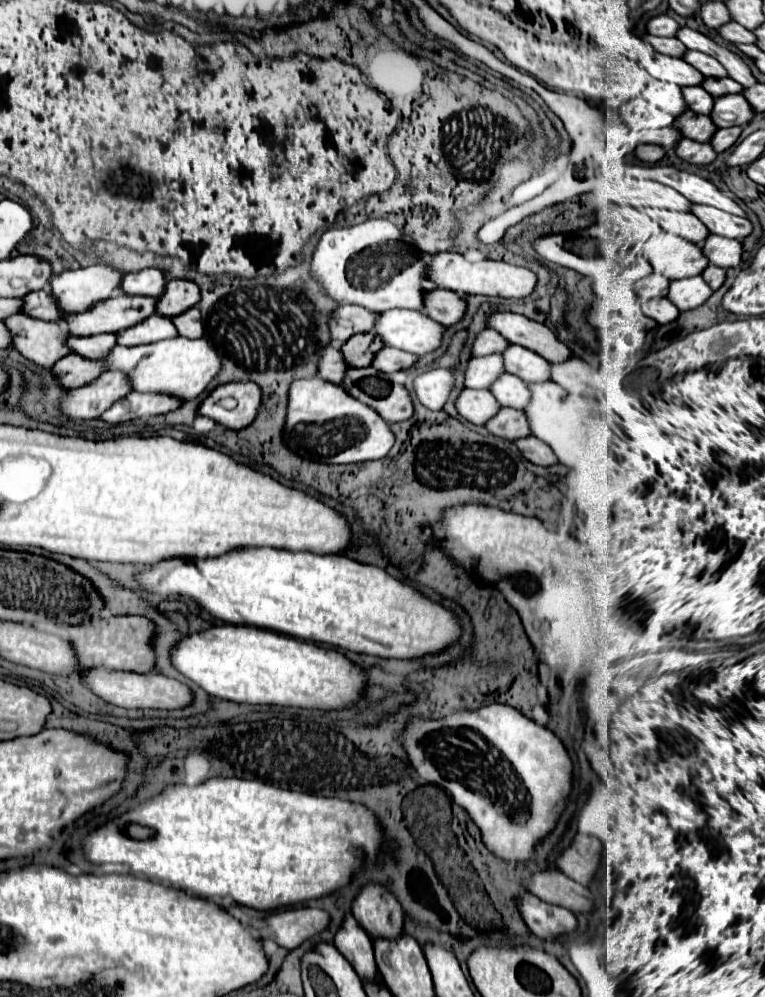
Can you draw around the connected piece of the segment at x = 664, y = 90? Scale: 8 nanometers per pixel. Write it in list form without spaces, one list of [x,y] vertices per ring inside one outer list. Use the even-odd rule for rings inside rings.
[[[655,81],[649,87],[647,97],[649,97],[649,101],[653,101],[653,105],[671,113],[673,117],[681,117],[681,113],[685,113],[689,109],[689,105],[685,103],[685,97],[681,93],[681,87],[673,85],[673,83]]]

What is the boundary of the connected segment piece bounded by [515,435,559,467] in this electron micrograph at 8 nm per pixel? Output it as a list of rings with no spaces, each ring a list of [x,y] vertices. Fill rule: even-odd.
[[[525,437],[525,439],[517,439],[515,445],[519,447],[519,451],[523,453],[523,457],[535,465],[541,467],[551,467],[557,465],[557,455],[553,453],[553,449],[549,449],[549,445],[545,445],[541,439],[537,437]]]

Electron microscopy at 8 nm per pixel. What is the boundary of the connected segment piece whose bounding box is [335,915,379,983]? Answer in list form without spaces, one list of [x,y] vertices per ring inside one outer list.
[[[347,915],[341,931],[335,935],[335,947],[339,953],[351,963],[359,979],[365,981],[379,981],[379,971],[373,957],[373,943],[369,941],[369,935],[359,927],[359,923]]]

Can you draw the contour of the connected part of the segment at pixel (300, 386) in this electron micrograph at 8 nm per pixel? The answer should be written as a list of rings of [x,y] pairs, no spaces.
[[[321,377],[299,379],[291,385],[285,441],[301,457],[319,463],[359,463],[383,459],[395,445],[391,425],[375,409],[349,397],[339,385],[321,381]]]

